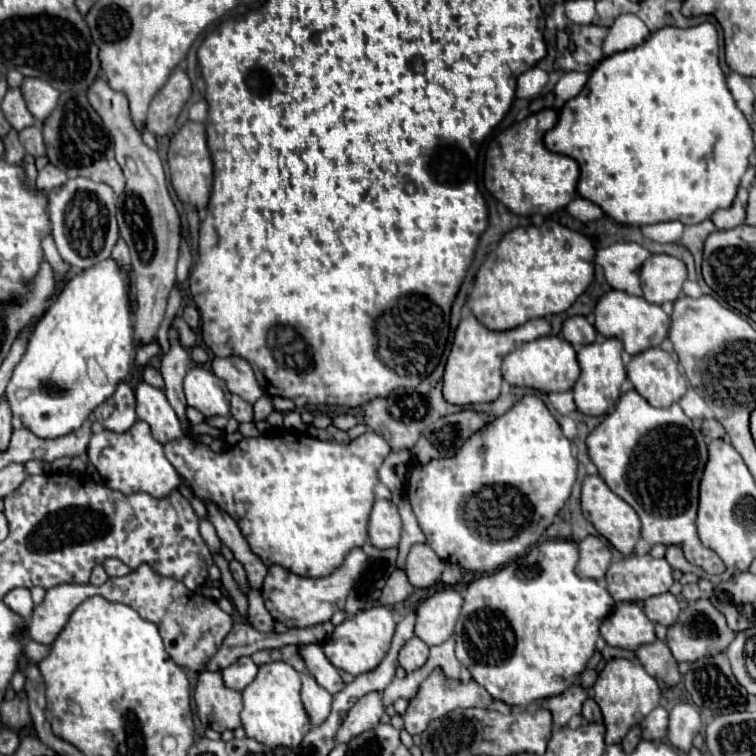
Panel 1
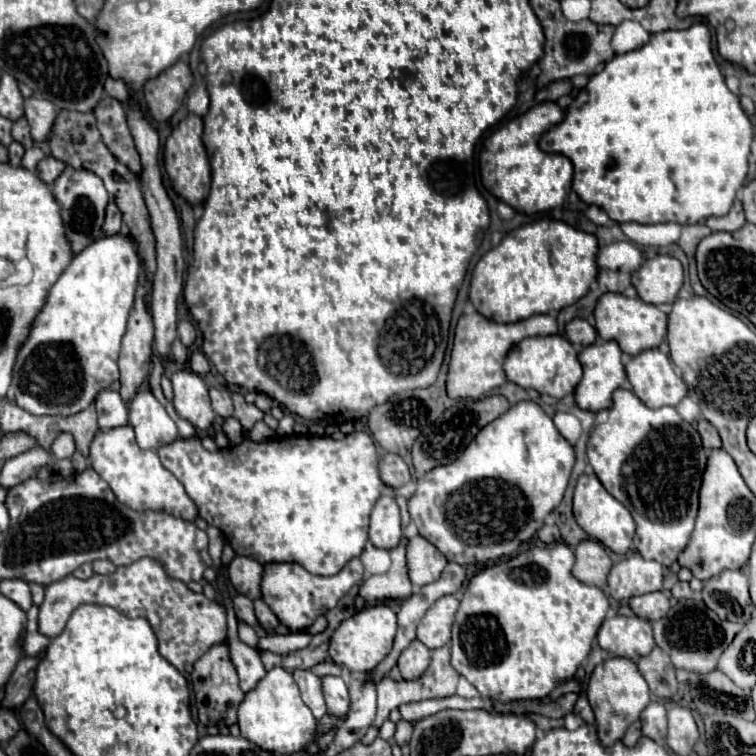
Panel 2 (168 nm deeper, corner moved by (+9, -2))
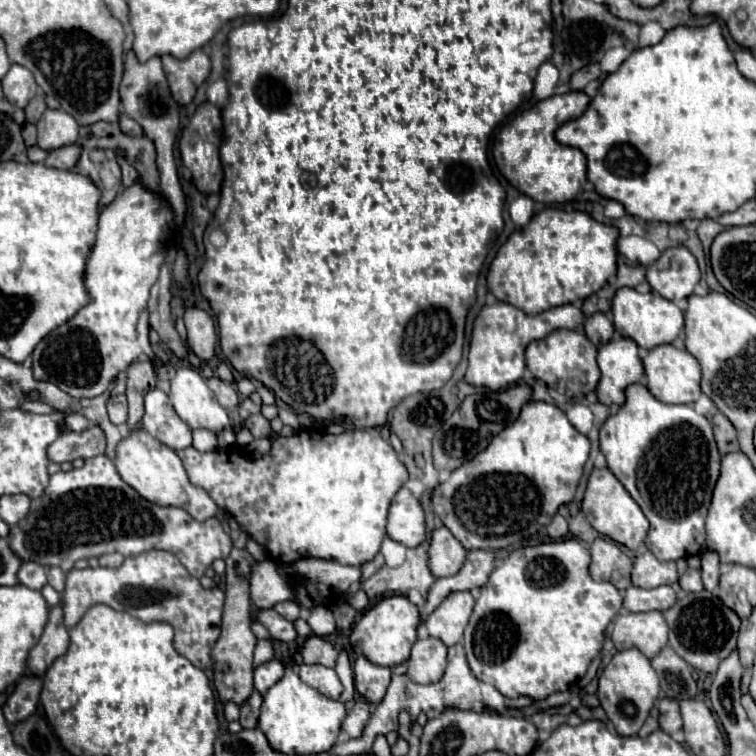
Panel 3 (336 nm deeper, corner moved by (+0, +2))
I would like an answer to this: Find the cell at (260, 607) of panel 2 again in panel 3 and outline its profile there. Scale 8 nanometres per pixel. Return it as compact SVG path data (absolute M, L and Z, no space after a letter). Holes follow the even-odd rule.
M279 602L279 604L275 606L275 610L277 610L283 618L287 618L287 620L291 620L291 622L295 622L295 620L301 616L301 606L299 606L297 602Z

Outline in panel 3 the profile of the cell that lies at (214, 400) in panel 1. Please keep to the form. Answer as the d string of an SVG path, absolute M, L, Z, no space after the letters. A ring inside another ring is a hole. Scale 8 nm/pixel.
M181 366L171 378L169 400L177 416L189 428L205 428L211 432L221 432L229 426L227 410L215 402L207 380L191 366Z

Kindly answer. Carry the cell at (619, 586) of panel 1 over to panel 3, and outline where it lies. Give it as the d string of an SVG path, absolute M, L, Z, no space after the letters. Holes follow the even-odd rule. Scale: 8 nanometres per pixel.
M645 552L635 558L631 578L639 588L657 588L677 582L679 574L675 562L659 562L651 552Z

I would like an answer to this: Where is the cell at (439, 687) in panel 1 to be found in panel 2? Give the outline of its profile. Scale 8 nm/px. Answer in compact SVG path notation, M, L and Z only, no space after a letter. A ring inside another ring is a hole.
M400 720L400 722L396 724L394 740L402 746L402 744L406 744L410 738L412 738L412 722L408 722L408 720Z

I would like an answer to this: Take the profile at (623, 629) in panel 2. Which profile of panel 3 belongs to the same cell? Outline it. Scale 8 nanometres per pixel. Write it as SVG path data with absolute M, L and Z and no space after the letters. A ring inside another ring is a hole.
M657 610L641 614L619 614L613 620L611 640L617 650L637 648L647 658L653 658L667 644L667 622Z

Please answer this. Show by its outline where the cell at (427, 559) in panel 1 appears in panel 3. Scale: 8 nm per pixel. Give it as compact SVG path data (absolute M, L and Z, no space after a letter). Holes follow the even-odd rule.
M443 526L433 532L429 546L429 568L435 578L457 574L465 562L465 556L465 548L451 534L449 528Z

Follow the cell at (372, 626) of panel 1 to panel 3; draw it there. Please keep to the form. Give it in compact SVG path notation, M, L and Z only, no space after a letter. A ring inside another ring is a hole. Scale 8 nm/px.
M389 596L377 602L377 606L369 608L361 620L355 624L351 632L351 644L355 652L367 656L373 664L379 666L397 666L403 664L411 656L411 648L417 640L417 628L421 624L419 610L405 596Z

